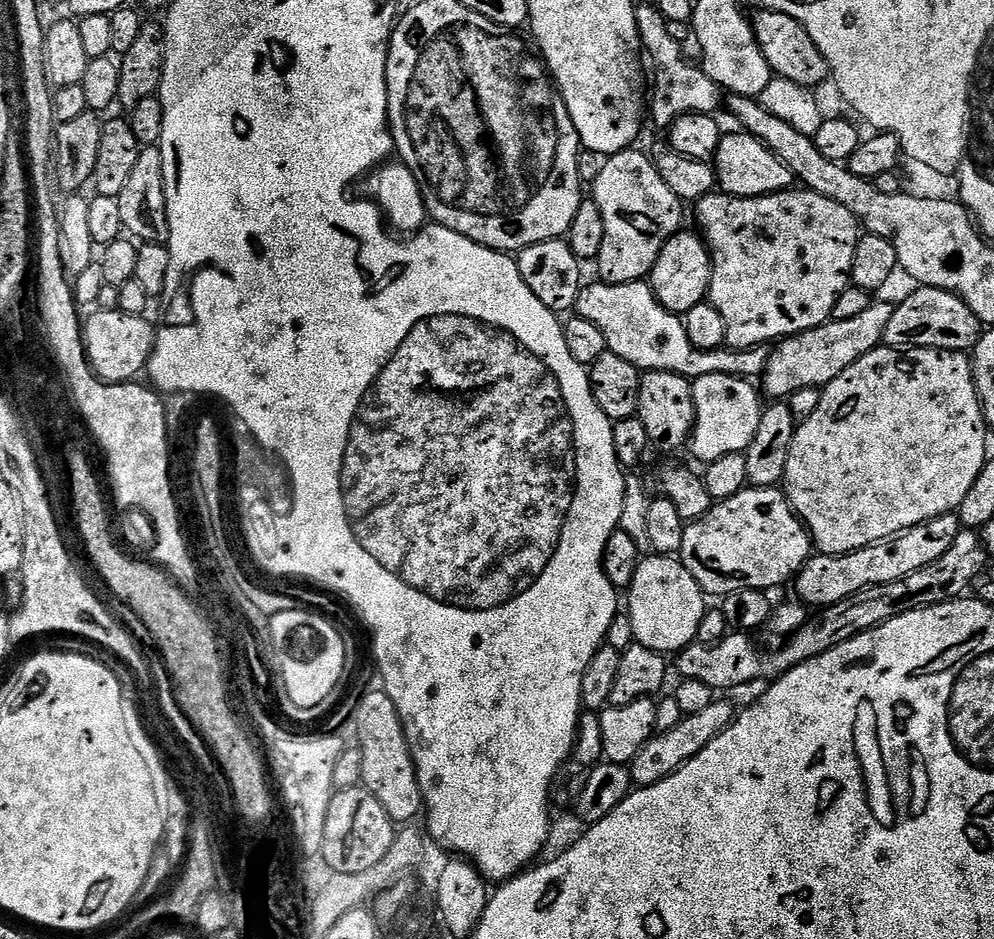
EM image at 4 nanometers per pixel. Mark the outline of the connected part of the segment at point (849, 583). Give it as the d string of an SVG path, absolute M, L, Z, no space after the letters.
M947 512L924 524L908 528L890 540L881 540L878 544L848 552L844 556L813 555L804 569L794 577L796 592L801 596L797 597L805 605L817 604L817 609L823 610L830 604L837 604L858 594L863 588L898 582L922 570L922 566L938 562L938 558L942 558L942 554L946 554L946 550L954 546L954 538L958 538L961 530L959 515L956 512Z

